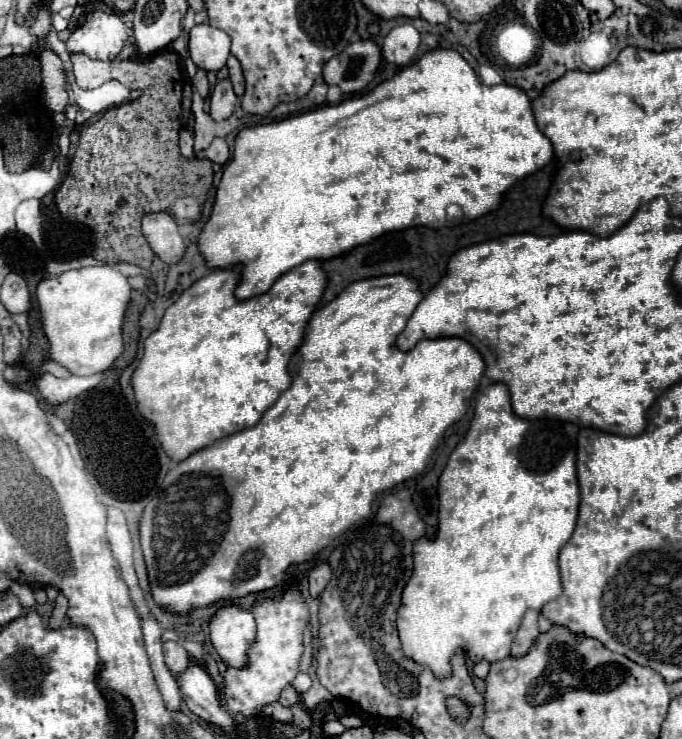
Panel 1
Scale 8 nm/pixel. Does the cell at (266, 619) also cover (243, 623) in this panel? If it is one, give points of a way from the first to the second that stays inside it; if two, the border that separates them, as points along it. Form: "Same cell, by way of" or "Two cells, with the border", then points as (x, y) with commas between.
Two cells, with the border (227, 667), (243, 668), (248, 663), (249, 649), (256, 641), (257, 636), (256, 619), (251, 611)

